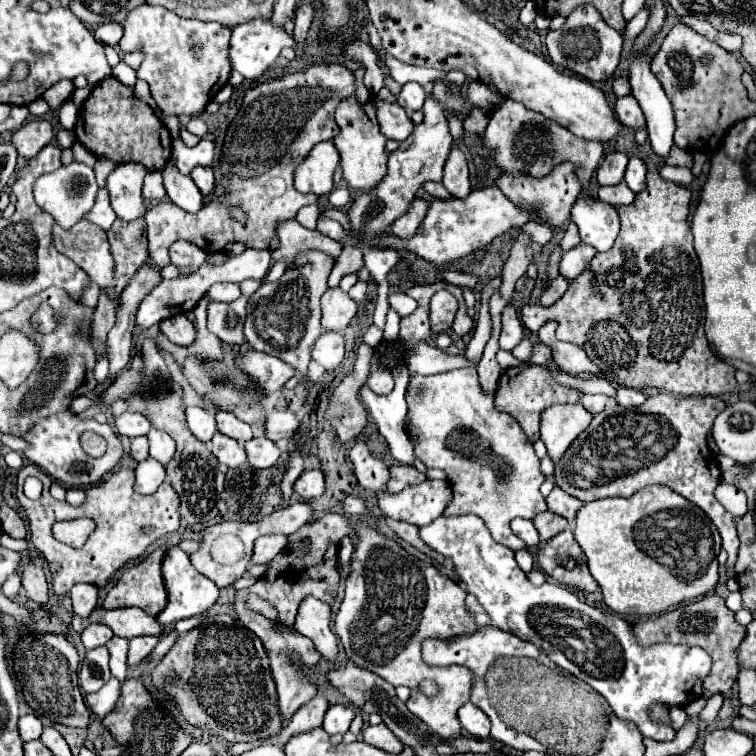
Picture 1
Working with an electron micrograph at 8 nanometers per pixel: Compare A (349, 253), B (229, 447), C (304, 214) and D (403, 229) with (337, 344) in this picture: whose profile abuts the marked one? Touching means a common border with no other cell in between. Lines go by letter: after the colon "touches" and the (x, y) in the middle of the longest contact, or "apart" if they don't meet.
A: apart
B: apart
C: apart
D: apart

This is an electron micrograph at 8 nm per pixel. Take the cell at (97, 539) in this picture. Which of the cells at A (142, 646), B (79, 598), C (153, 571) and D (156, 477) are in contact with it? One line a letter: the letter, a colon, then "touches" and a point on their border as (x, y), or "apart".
A: apart
B: touches (82, 582)
C: touches (128, 564)
D: touches (140, 492)

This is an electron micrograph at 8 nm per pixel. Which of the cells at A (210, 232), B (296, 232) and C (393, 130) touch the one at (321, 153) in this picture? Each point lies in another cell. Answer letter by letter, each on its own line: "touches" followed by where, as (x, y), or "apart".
A: touches (300, 164)
B: apart
C: apart

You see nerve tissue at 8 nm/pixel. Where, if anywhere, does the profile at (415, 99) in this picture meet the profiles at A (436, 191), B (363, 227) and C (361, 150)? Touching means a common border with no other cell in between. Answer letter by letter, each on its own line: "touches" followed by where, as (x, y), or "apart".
A: apart
B: touches (424, 100)
C: apart

